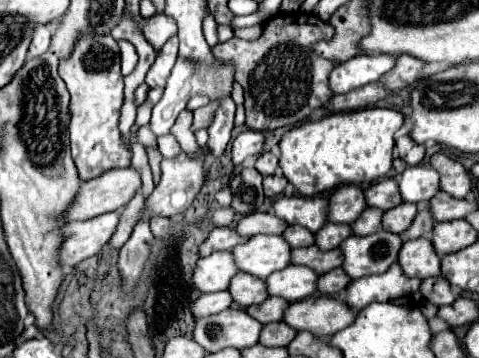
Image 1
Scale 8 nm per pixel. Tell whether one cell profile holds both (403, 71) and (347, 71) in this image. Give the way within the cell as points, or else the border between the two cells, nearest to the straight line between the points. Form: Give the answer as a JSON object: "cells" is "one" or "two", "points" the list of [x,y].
{"cells":"two","points":[[379,81],[381,80],[382,76],[386,75],[386,72],[389,72],[392,68],[394,68],[397,57]]}

